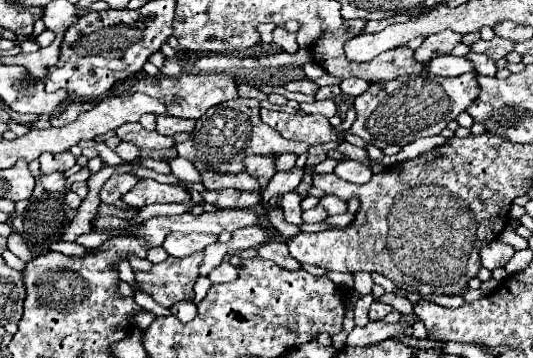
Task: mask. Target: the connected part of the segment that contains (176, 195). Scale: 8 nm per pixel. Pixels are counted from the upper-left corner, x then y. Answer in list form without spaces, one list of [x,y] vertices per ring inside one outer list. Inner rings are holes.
[[[140,179],[128,193],[124,193],[122,201],[134,209],[140,209],[150,203],[188,203],[190,193],[154,179]]]

